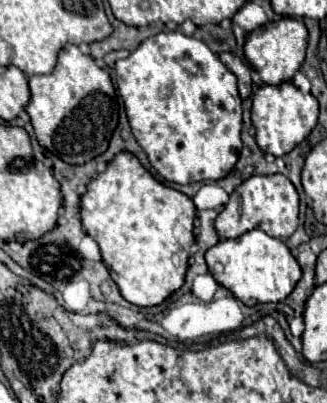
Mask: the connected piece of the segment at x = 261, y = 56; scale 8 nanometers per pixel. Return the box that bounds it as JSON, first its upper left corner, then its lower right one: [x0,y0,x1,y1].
[245,18,309,84]

